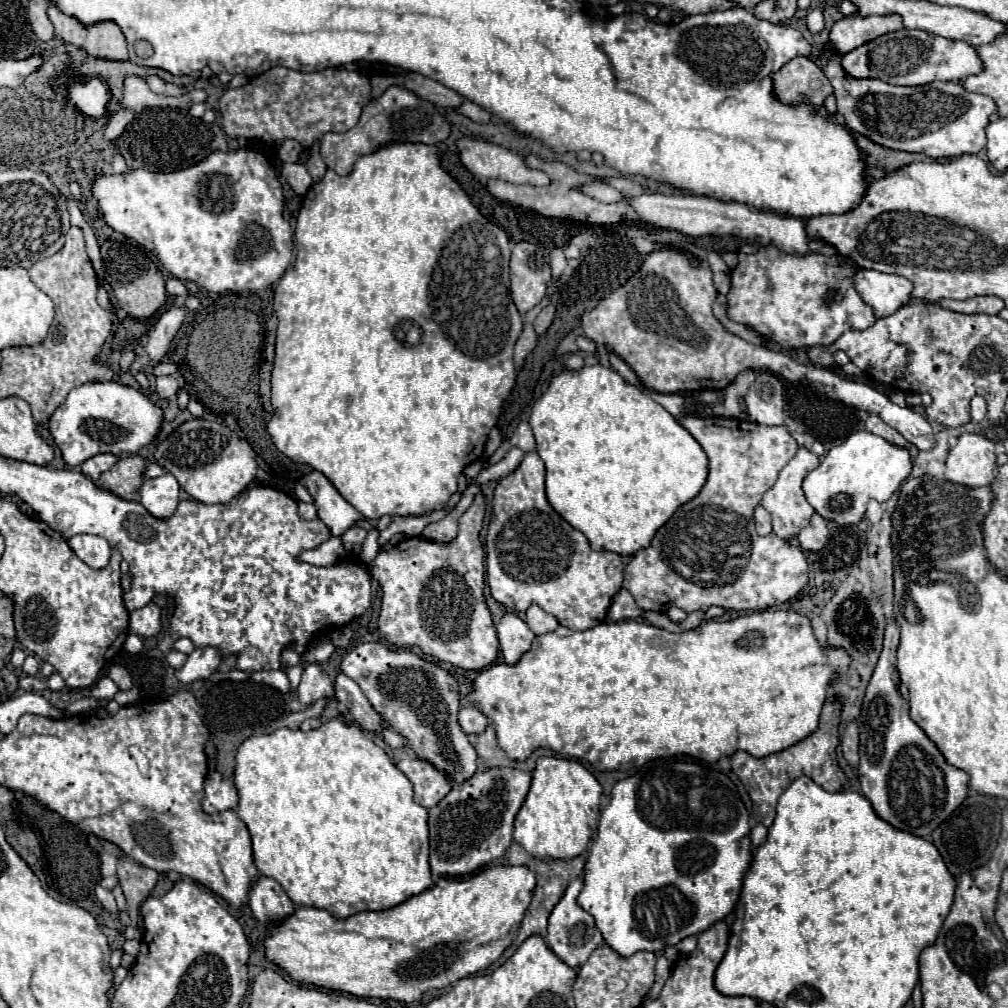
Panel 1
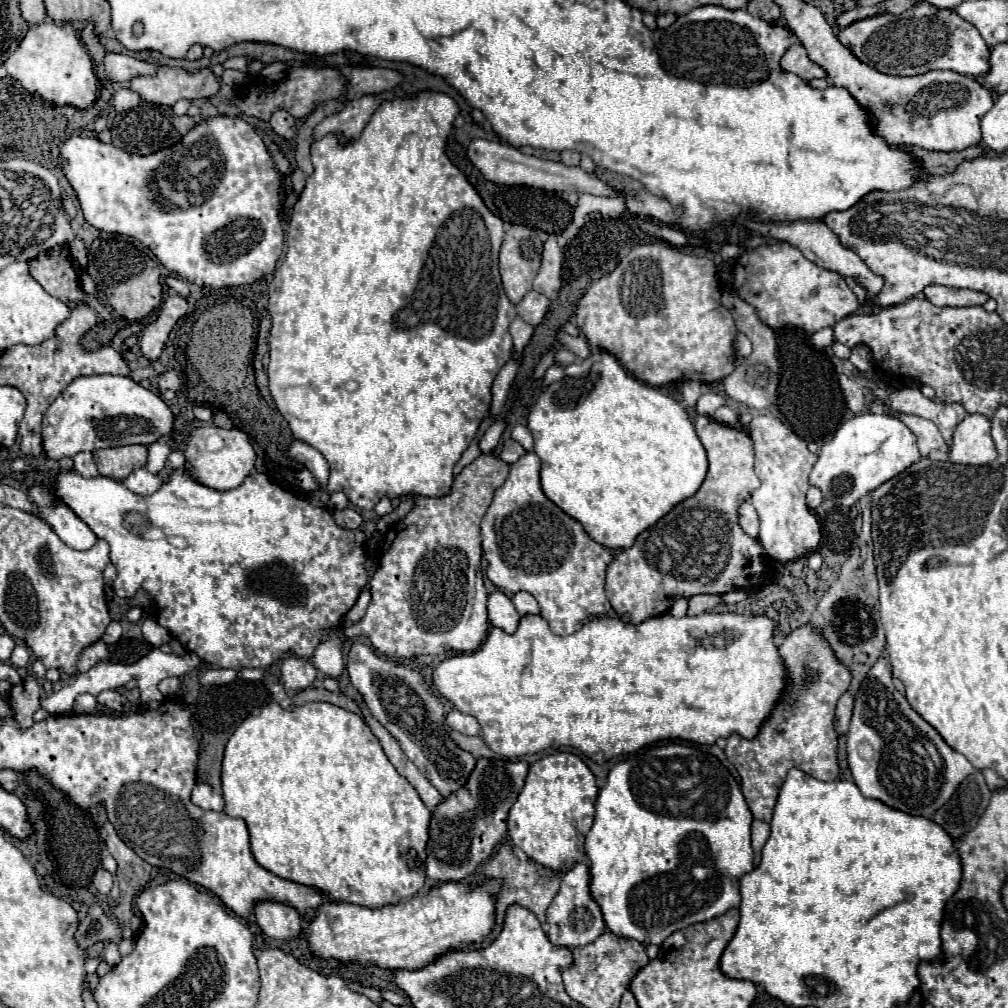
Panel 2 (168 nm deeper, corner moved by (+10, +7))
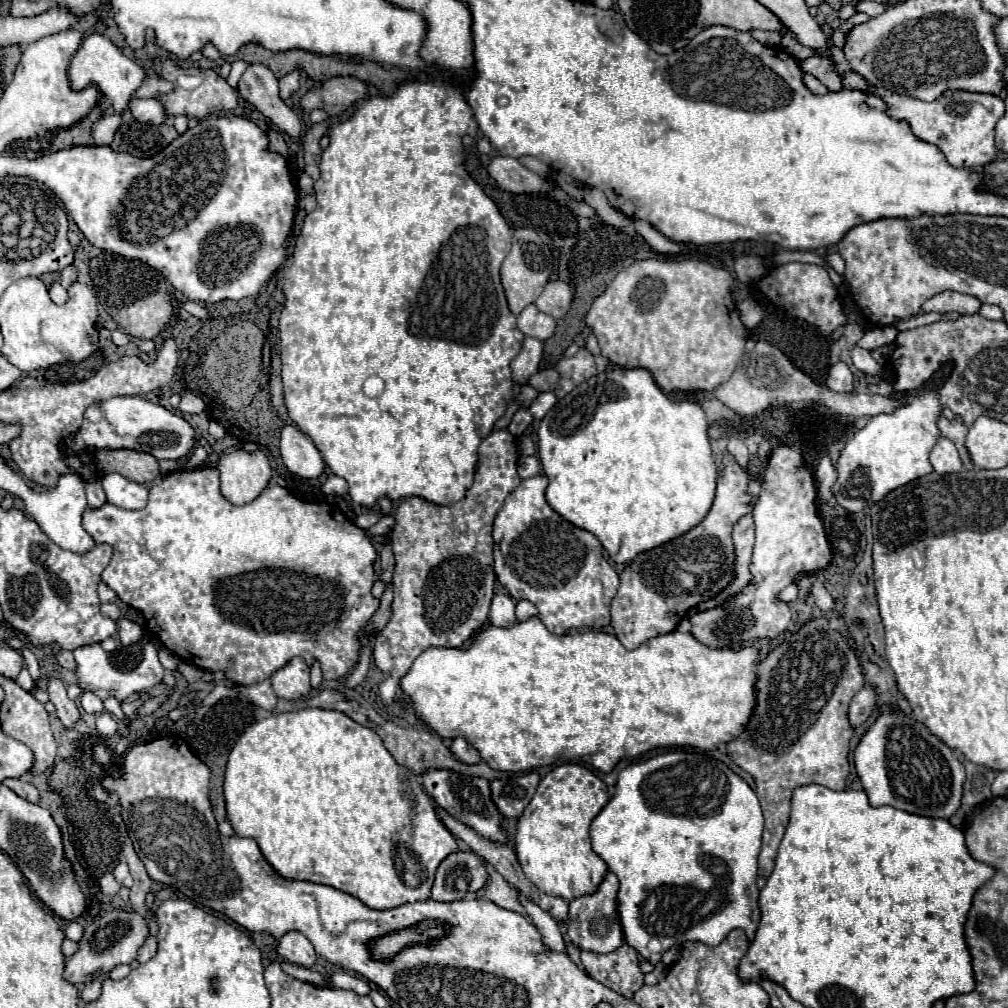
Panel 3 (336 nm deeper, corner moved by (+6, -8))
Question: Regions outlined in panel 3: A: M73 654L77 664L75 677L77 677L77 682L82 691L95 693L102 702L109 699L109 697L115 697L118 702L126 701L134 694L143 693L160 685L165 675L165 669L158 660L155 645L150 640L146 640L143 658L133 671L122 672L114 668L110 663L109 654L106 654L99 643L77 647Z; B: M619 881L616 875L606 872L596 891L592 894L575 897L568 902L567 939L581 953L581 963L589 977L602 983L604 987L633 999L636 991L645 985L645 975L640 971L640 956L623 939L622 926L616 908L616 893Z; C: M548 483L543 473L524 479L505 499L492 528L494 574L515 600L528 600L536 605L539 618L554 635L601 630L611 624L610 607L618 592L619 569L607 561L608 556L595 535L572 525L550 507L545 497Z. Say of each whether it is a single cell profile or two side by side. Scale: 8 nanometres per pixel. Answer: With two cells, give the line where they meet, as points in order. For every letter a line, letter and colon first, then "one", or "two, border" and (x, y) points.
A: one
B: two, border (624, 941), (609, 952), (585, 950), (582, 952)
C: one

